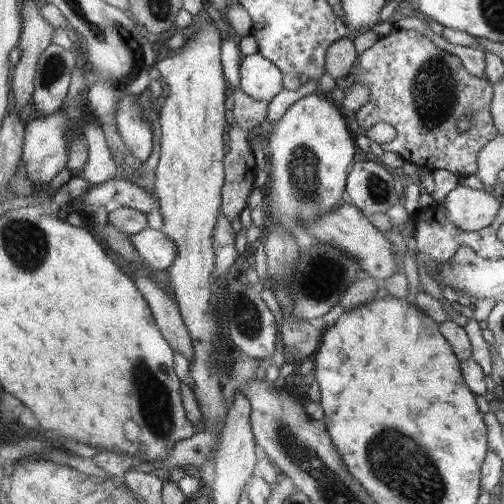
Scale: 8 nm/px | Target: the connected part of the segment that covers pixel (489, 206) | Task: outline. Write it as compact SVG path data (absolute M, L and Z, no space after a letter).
M458 185L444 201L446 218L464 232L489 227L500 210L500 202L490 190L475 190Z

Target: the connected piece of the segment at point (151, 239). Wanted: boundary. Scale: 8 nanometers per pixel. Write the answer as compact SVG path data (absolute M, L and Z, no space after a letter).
M149 227L129 237L136 254L140 254L140 260L150 270L166 271L178 256L174 242L160 230Z

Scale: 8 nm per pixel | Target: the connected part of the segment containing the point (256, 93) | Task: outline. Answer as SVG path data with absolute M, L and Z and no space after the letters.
M262 54L243 56L239 68L240 87L250 98L270 103L284 88L283 73Z

